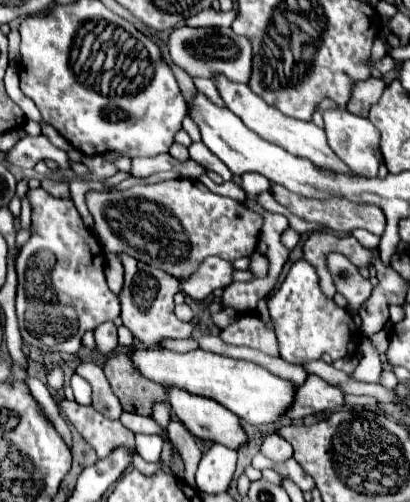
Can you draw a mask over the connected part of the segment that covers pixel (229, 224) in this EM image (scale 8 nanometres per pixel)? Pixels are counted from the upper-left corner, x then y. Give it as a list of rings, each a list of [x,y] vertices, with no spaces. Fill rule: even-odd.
[[[174,179],[160,181],[154,185],[134,185],[126,191],[90,191],[86,195],[88,209],[94,217],[94,235],[98,237],[104,253],[126,253],[138,261],[144,261],[152,267],[158,267],[176,279],[192,275],[200,263],[210,257],[222,257],[226,261],[234,261],[240,257],[250,257],[256,251],[262,217],[256,211],[244,207],[242,203],[212,193],[198,179]]]

